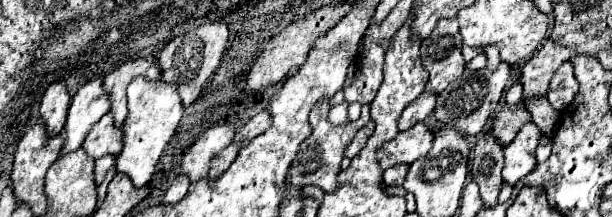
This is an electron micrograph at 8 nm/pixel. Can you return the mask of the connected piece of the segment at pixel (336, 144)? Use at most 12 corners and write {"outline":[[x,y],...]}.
{"outline":[[330,100],[310,112],[312,136],[300,144],[288,182],[338,188],[336,176],[352,136],[370,120],[328,122]]}

